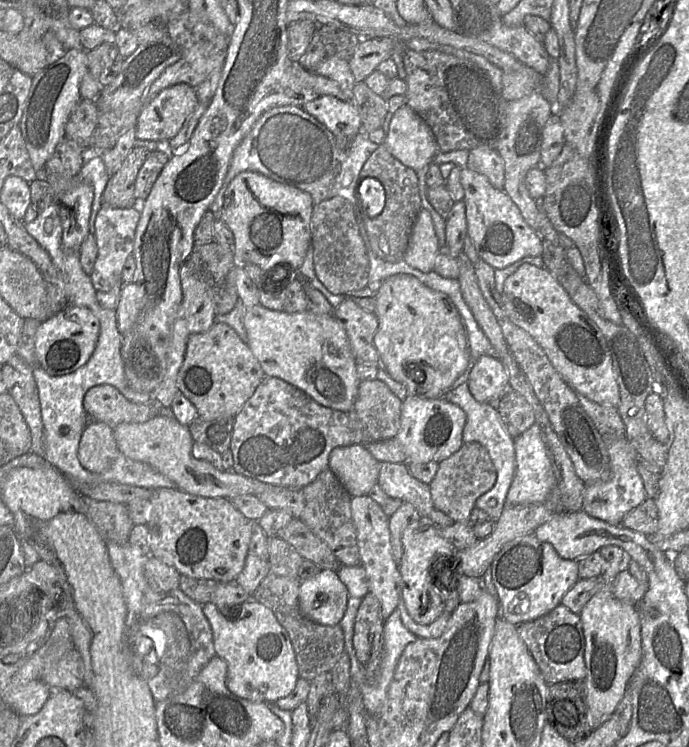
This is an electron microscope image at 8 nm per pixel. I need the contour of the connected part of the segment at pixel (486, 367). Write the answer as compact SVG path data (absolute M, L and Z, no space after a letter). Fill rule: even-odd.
M483 355L472 360L468 386L476 401L496 404L508 389L508 373L498 358Z

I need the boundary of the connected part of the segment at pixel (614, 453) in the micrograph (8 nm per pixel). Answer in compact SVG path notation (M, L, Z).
M625 437L605 440L605 445L609 454L610 476L606 480L585 485L582 510L609 524L621 525L624 516L642 504L647 494L638 472L636 451L628 439Z

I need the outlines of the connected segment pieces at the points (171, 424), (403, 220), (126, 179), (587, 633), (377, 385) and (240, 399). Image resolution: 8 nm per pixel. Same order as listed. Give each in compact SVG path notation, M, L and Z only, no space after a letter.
M171 413L157 415L143 423L120 423L113 427L119 451L125 456L149 464L172 480L180 490L202 497L233 499L244 494L259 495L276 486L252 479L233 470L221 471L210 462L193 455L194 440L189 426L181 424Z
M382 143L364 163L359 173L359 182L366 177L378 179L385 190L385 204L381 213L374 218L362 214L370 247L380 259L399 262L404 258L413 225L422 209L417 173L396 159Z
M144 147L131 149L118 171L109 177L101 196L103 205L114 208L131 208L133 206L136 200L135 179L148 153Z
M614 545L603 546L599 552L604 558L604 568L600 575L602 588L591 597L579 614L585 638L584 684L592 729L599 728L613 715L642 658L640 612L637 606L617 599L611 590L616 574L628 565L627 556L620 547Z
M364 380L348 412L352 444L368 444L395 438L400 427L402 401L381 380Z
M215 322L206 332L189 336L177 386L196 407L198 419L211 421L235 417L265 377L249 345L231 326Z

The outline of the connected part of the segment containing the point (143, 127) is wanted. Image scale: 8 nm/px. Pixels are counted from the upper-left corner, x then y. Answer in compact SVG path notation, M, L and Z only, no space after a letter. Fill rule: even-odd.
M178 83L161 90L141 110L134 126L138 140L166 144L198 104L196 90Z

